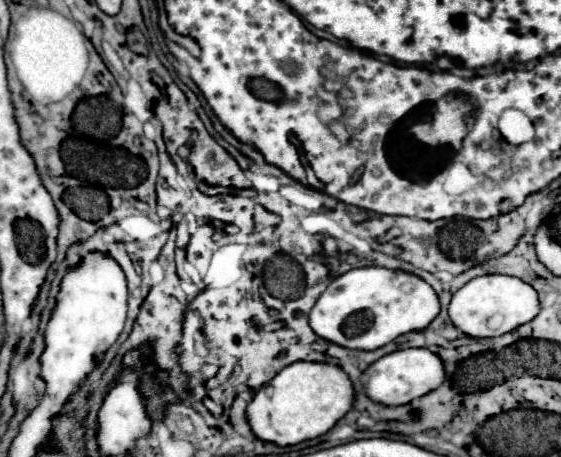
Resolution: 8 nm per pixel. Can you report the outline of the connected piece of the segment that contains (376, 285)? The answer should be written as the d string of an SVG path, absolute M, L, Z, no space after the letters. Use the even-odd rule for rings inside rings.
M366 266L332 280L310 312L310 326L320 338L334 344L356 350L376 350L406 332L424 330L438 312L438 294L420 276L404 270Z

